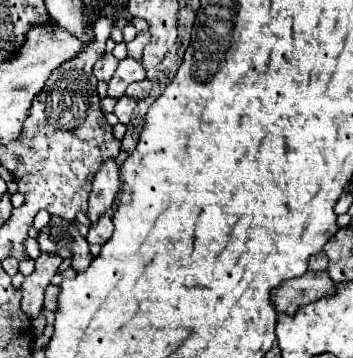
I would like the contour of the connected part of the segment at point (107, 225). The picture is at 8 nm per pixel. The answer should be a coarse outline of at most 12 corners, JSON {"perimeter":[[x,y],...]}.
{"perimeter":[[109,216],[89,230],[89,244],[105,244],[113,234]]}

